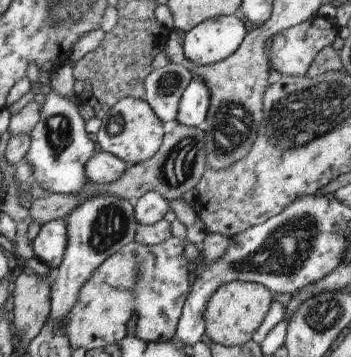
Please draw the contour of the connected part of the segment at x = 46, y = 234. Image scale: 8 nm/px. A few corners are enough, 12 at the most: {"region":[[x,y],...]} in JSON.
{"region":[[67,223],[40,225],[32,240],[35,258],[54,271],[67,247]]}

